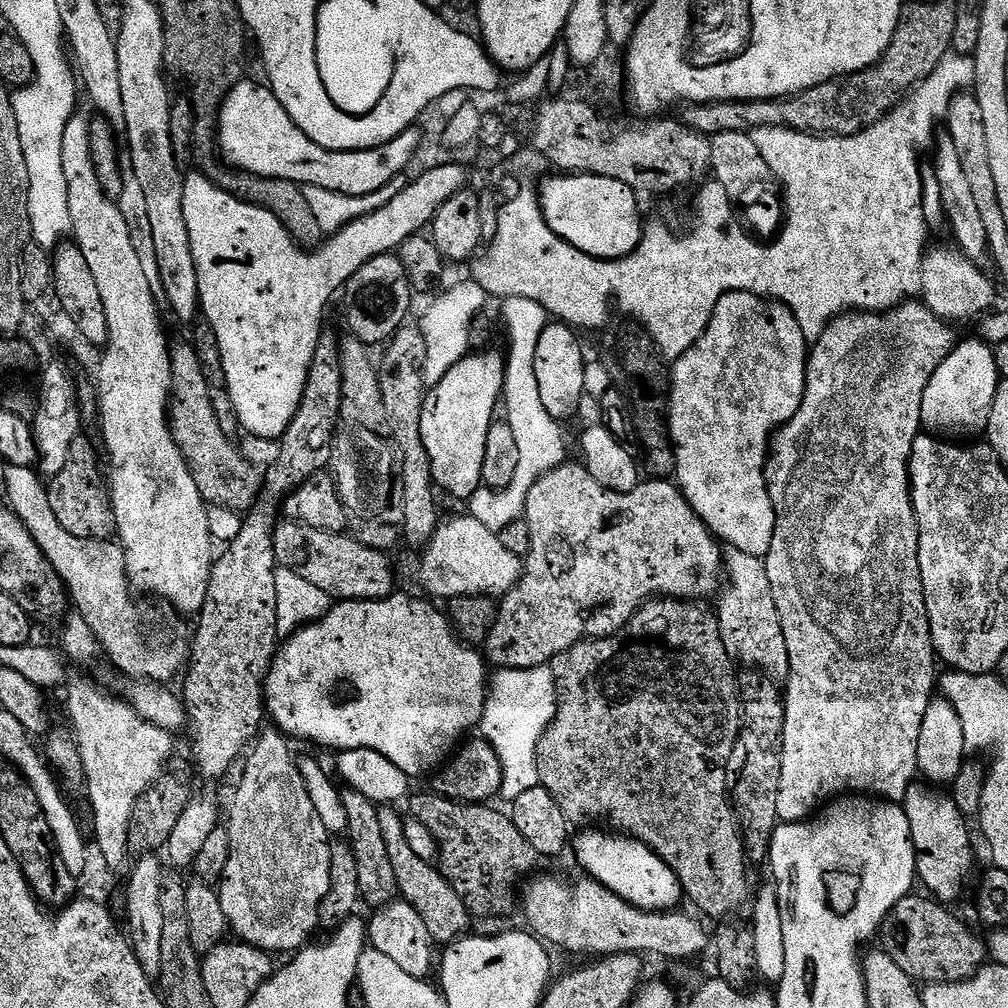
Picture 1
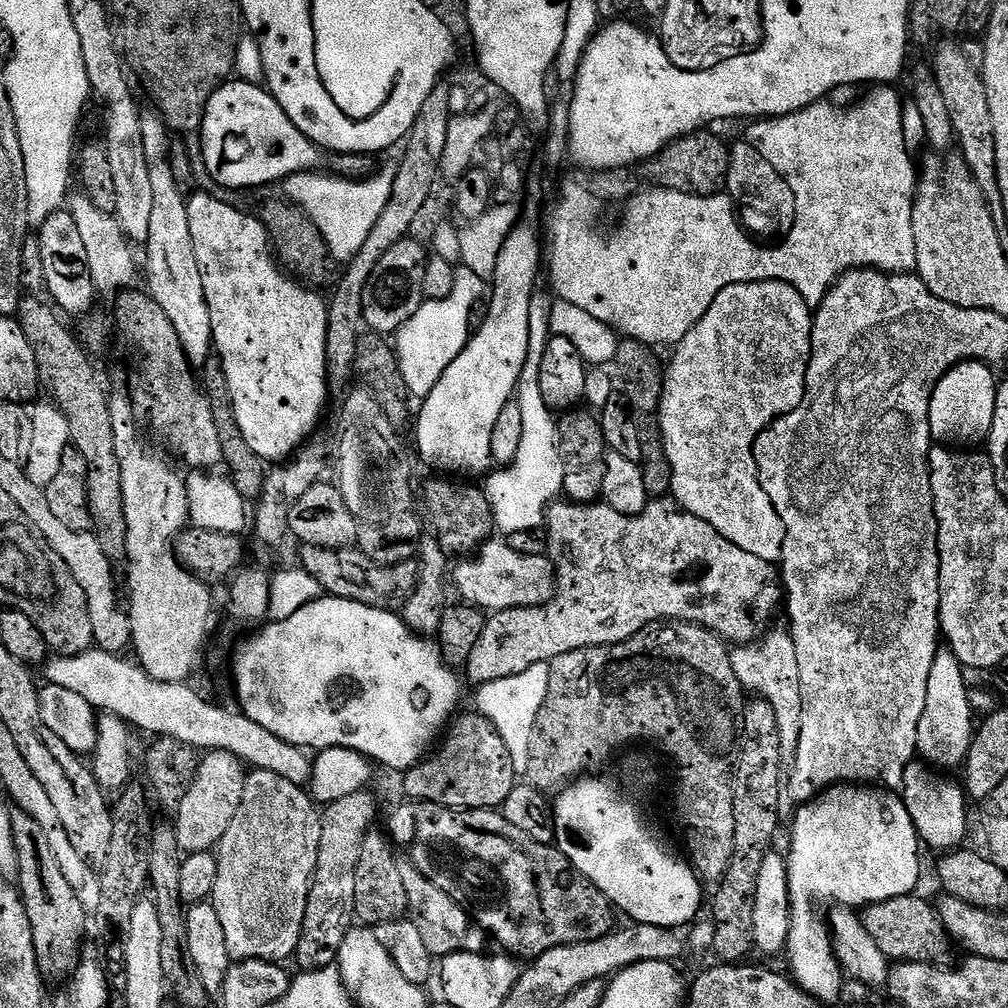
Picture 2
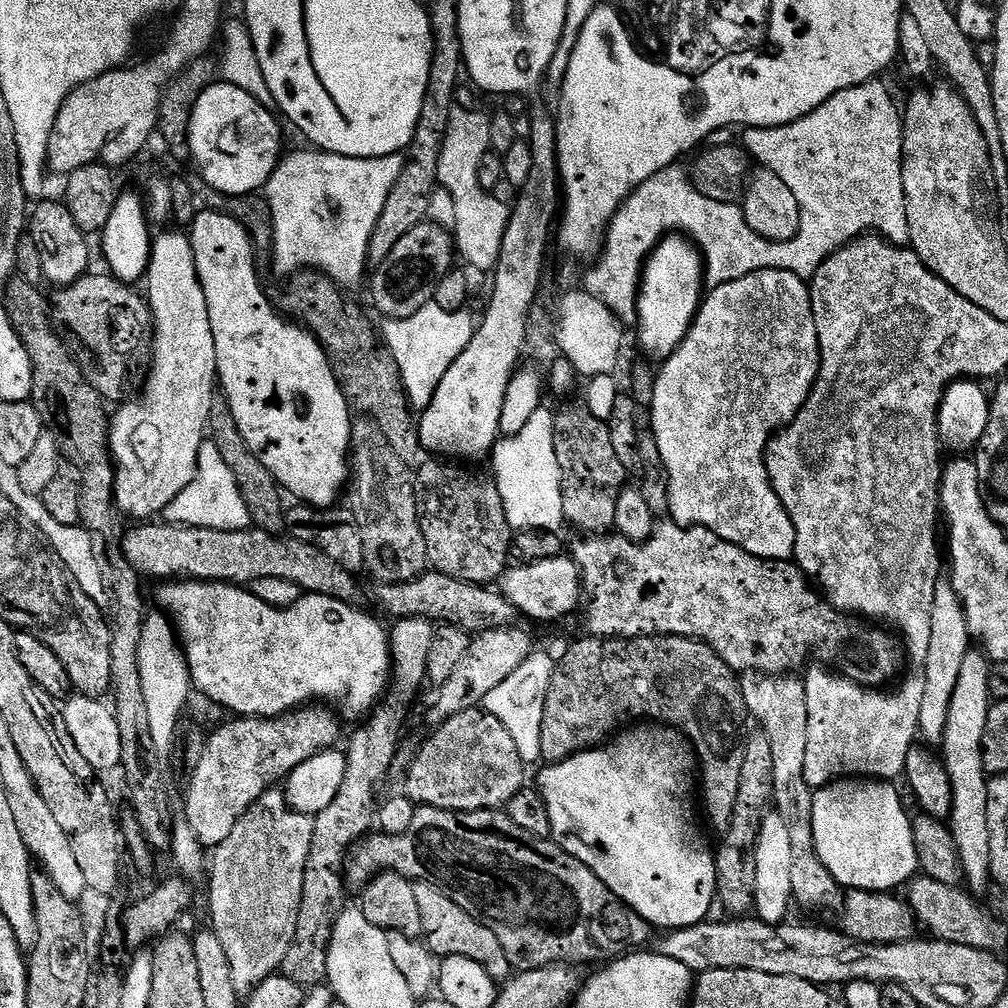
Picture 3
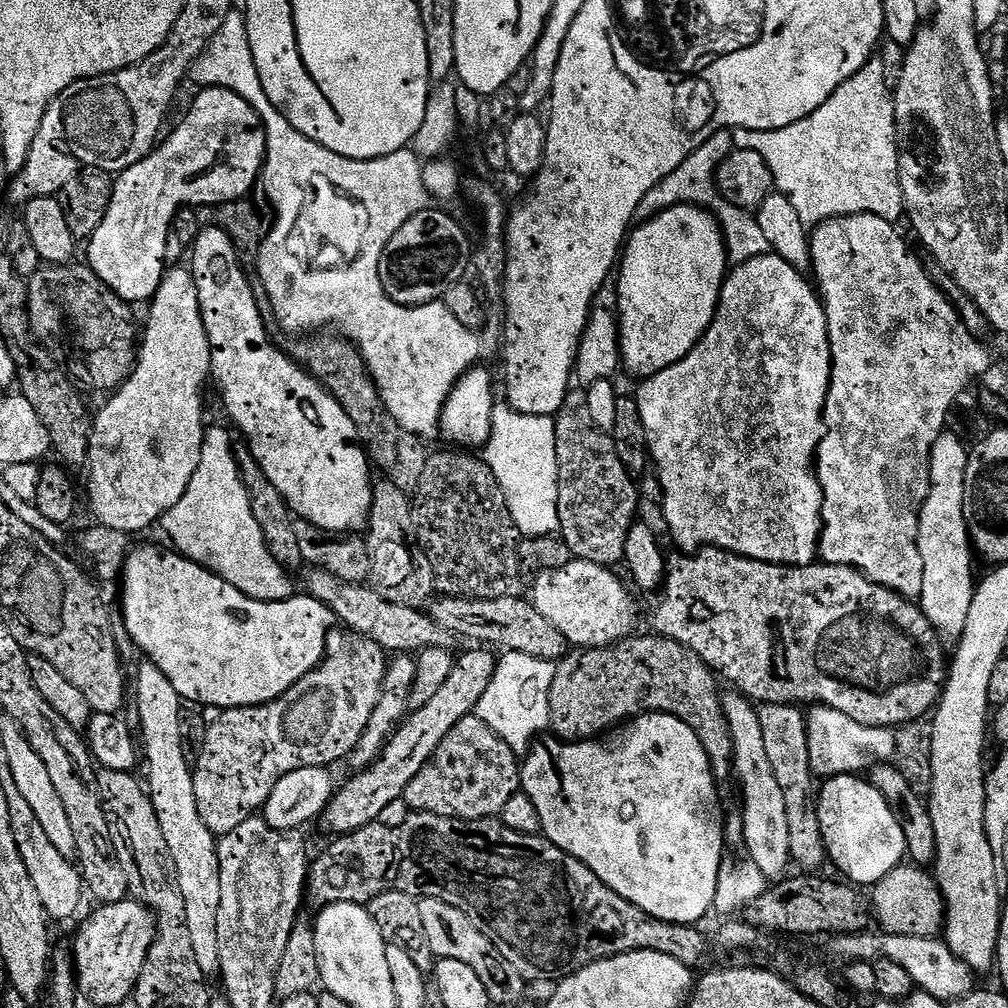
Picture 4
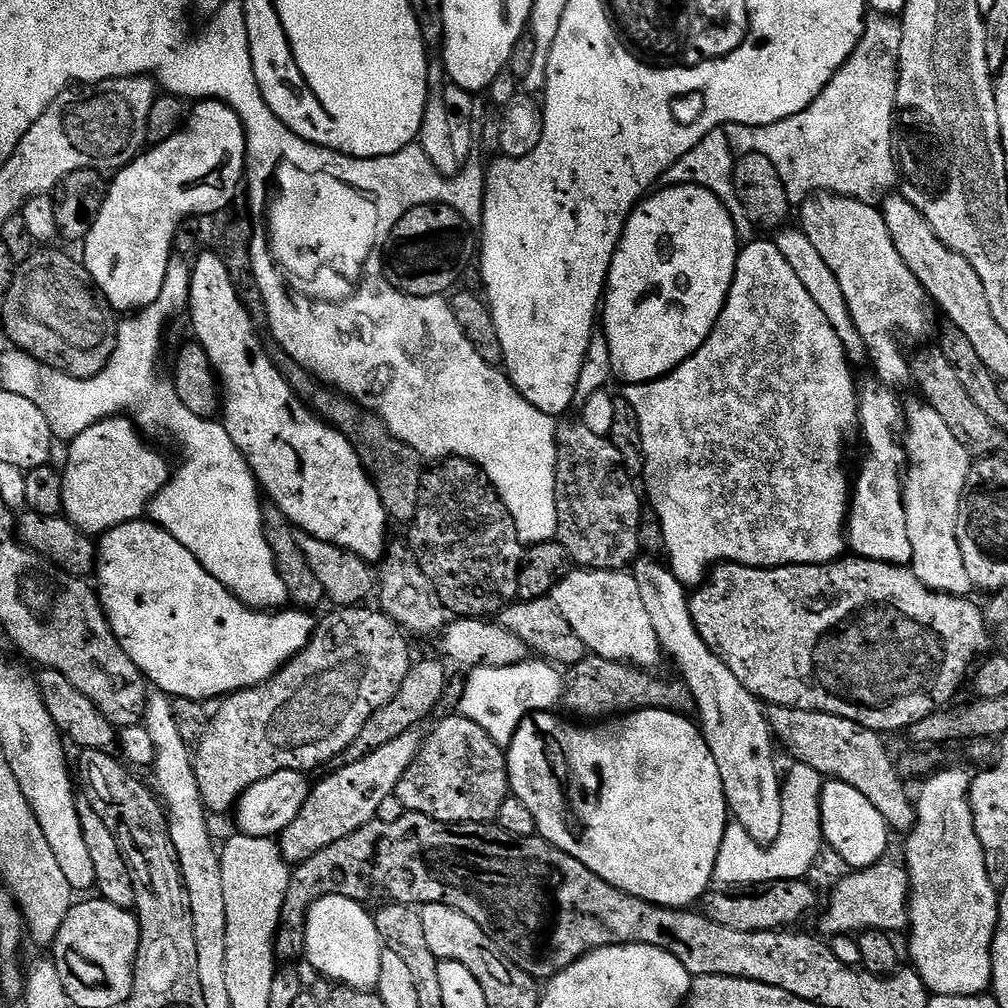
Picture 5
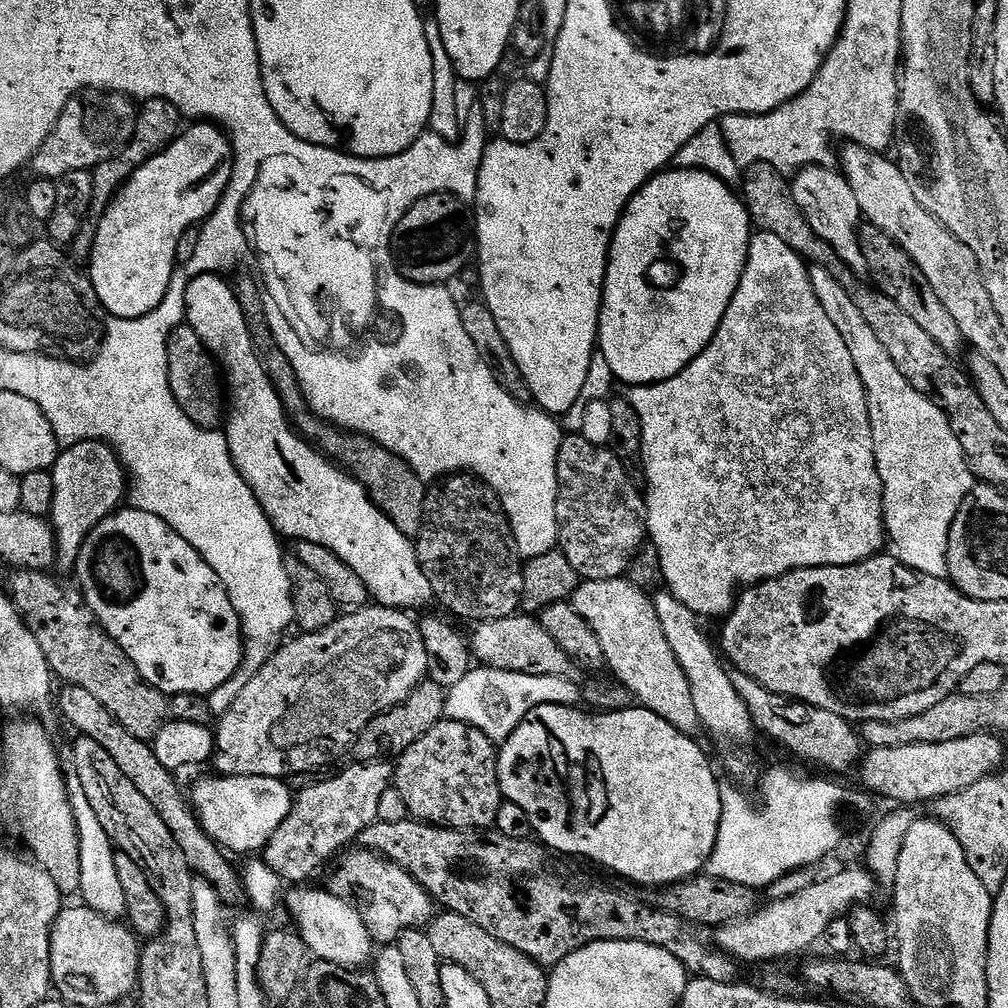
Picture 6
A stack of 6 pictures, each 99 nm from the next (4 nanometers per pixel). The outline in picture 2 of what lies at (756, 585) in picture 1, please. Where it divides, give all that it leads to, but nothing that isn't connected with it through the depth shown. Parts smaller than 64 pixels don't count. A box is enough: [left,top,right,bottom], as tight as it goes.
[730,631,804,758]

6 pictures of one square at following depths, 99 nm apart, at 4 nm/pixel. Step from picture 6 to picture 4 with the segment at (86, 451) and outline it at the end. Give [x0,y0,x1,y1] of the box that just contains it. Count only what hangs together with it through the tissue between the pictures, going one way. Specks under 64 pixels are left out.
[86,267,212,534]

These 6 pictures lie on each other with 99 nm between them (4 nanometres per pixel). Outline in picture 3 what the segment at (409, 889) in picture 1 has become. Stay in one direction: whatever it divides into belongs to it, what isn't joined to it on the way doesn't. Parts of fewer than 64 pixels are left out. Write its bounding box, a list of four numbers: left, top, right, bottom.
[414,882,514,982]

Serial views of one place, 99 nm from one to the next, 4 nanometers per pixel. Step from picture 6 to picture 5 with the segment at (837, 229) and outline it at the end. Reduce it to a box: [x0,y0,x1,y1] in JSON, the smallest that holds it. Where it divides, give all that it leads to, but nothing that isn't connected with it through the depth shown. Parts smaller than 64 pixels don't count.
[798,191,934,384]

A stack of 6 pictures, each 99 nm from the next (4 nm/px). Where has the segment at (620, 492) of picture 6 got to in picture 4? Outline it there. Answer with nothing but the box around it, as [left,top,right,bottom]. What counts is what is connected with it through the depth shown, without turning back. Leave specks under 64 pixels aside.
[554,391,640,566]

